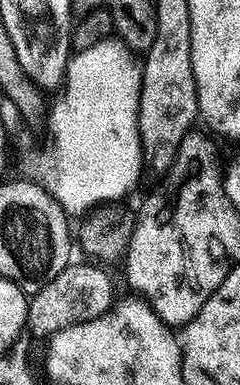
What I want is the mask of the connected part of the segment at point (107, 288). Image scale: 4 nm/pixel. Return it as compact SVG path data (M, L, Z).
M71 263L64 271L60 271L60 275L56 275L56 279L44 283L44 287L40 287L40 291L29 298L26 329L34 337L49 339L76 323L96 319L110 310L115 301L114 285L104 270L94 265Z

